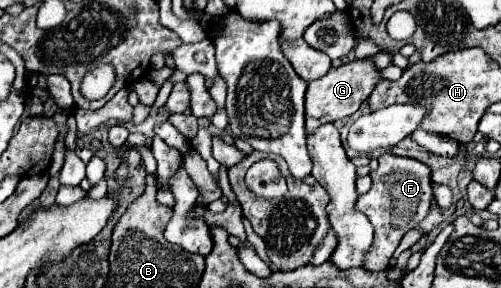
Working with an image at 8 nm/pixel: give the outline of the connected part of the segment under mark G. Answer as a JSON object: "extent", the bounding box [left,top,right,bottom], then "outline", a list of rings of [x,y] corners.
{"extent":[305,57,381,133],"outline":[[[373,57],[355,59],[355,61],[343,63],[339,67],[331,67],[329,73],[325,73],[323,77],[311,81],[309,87],[307,87],[307,95],[305,95],[307,133],[315,131],[323,123],[337,121],[337,119],[353,115],[361,107],[361,103],[369,97],[369,93],[375,89],[375,85],[379,81],[381,81],[381,71],[377,69]]]}

